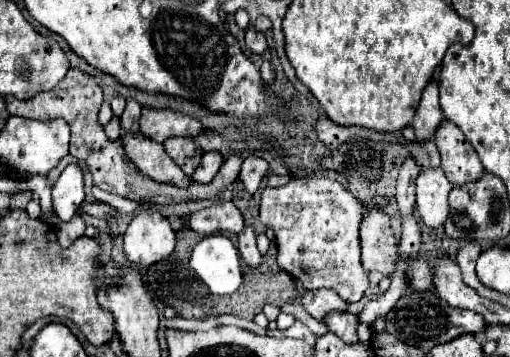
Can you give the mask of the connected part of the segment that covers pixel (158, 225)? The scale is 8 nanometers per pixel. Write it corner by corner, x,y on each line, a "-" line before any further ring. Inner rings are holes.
156,210
138,212
124,232
124,254
132,264
150,266
170,256
176,234
166,216

